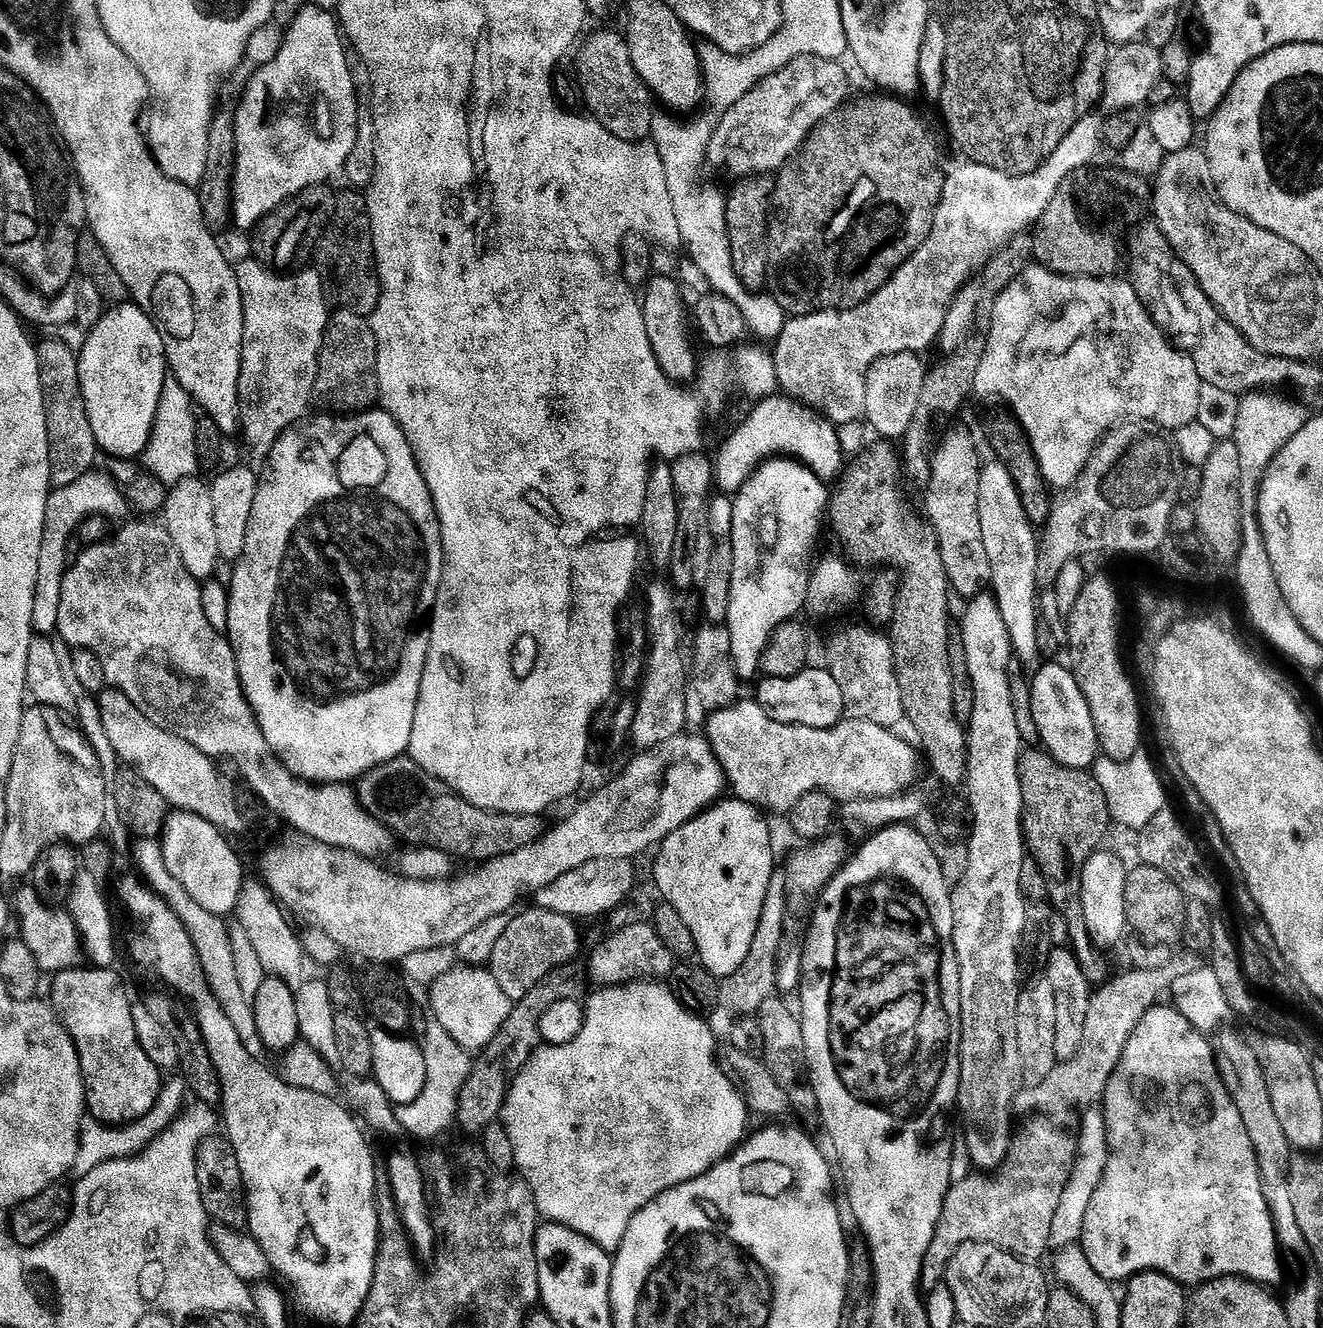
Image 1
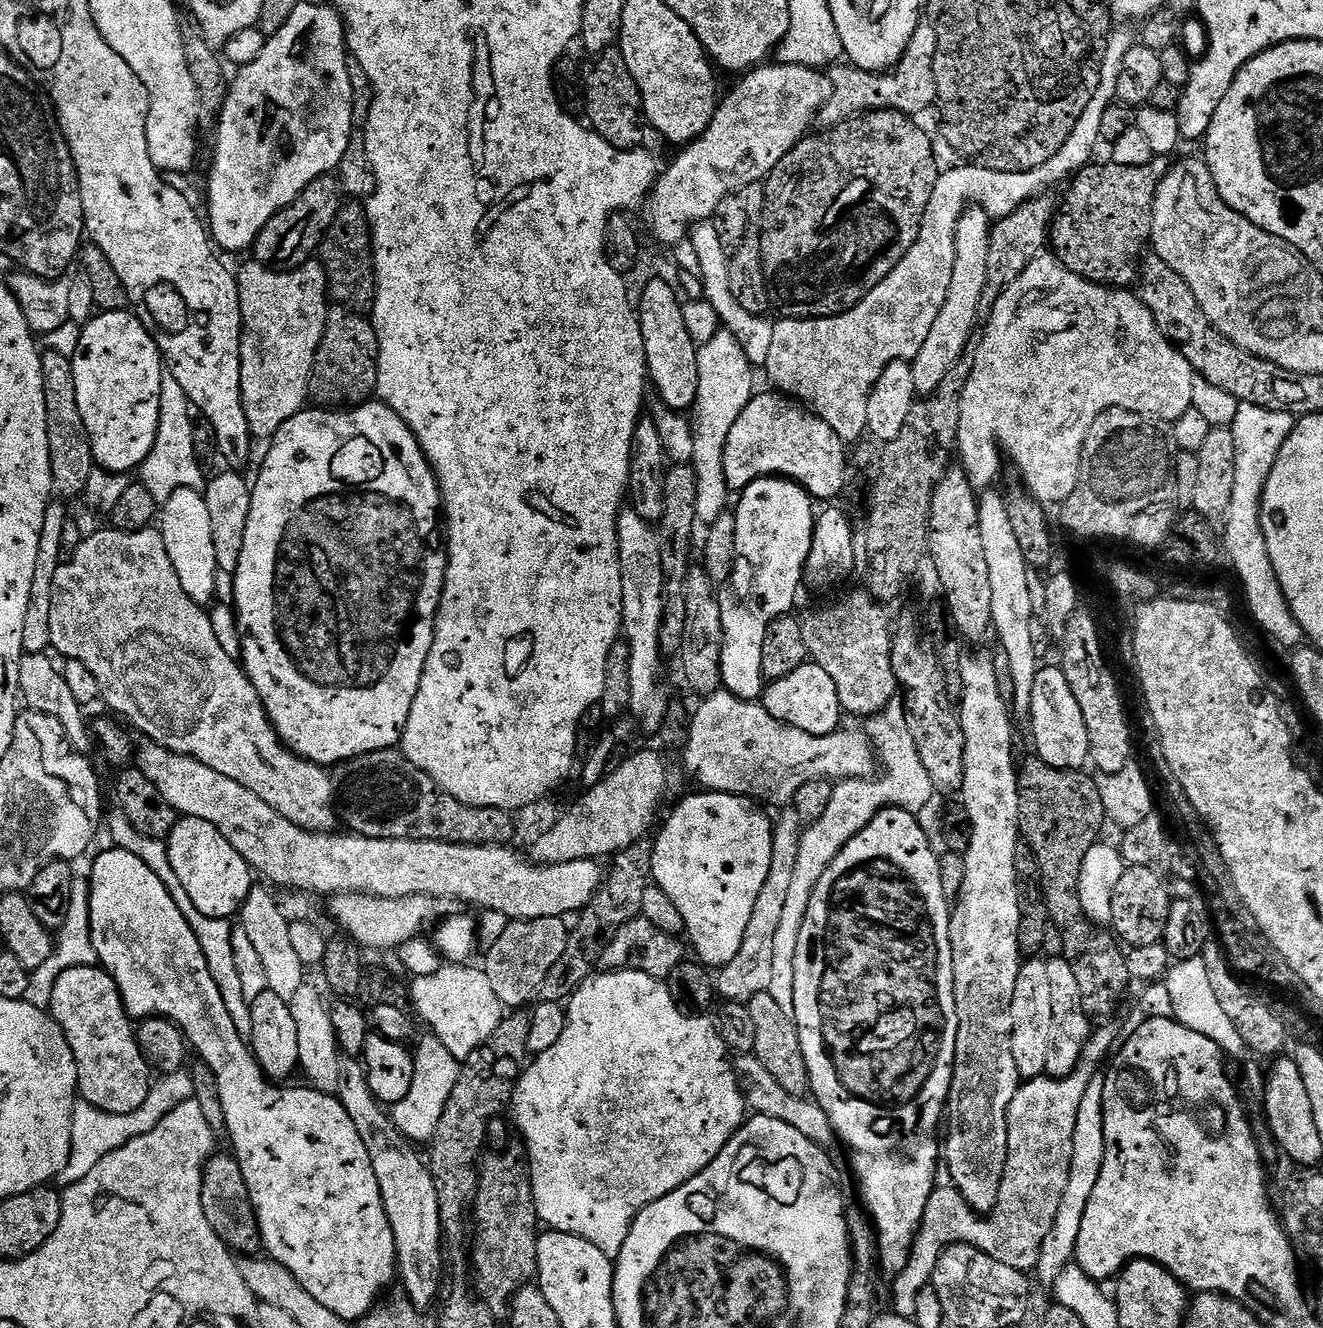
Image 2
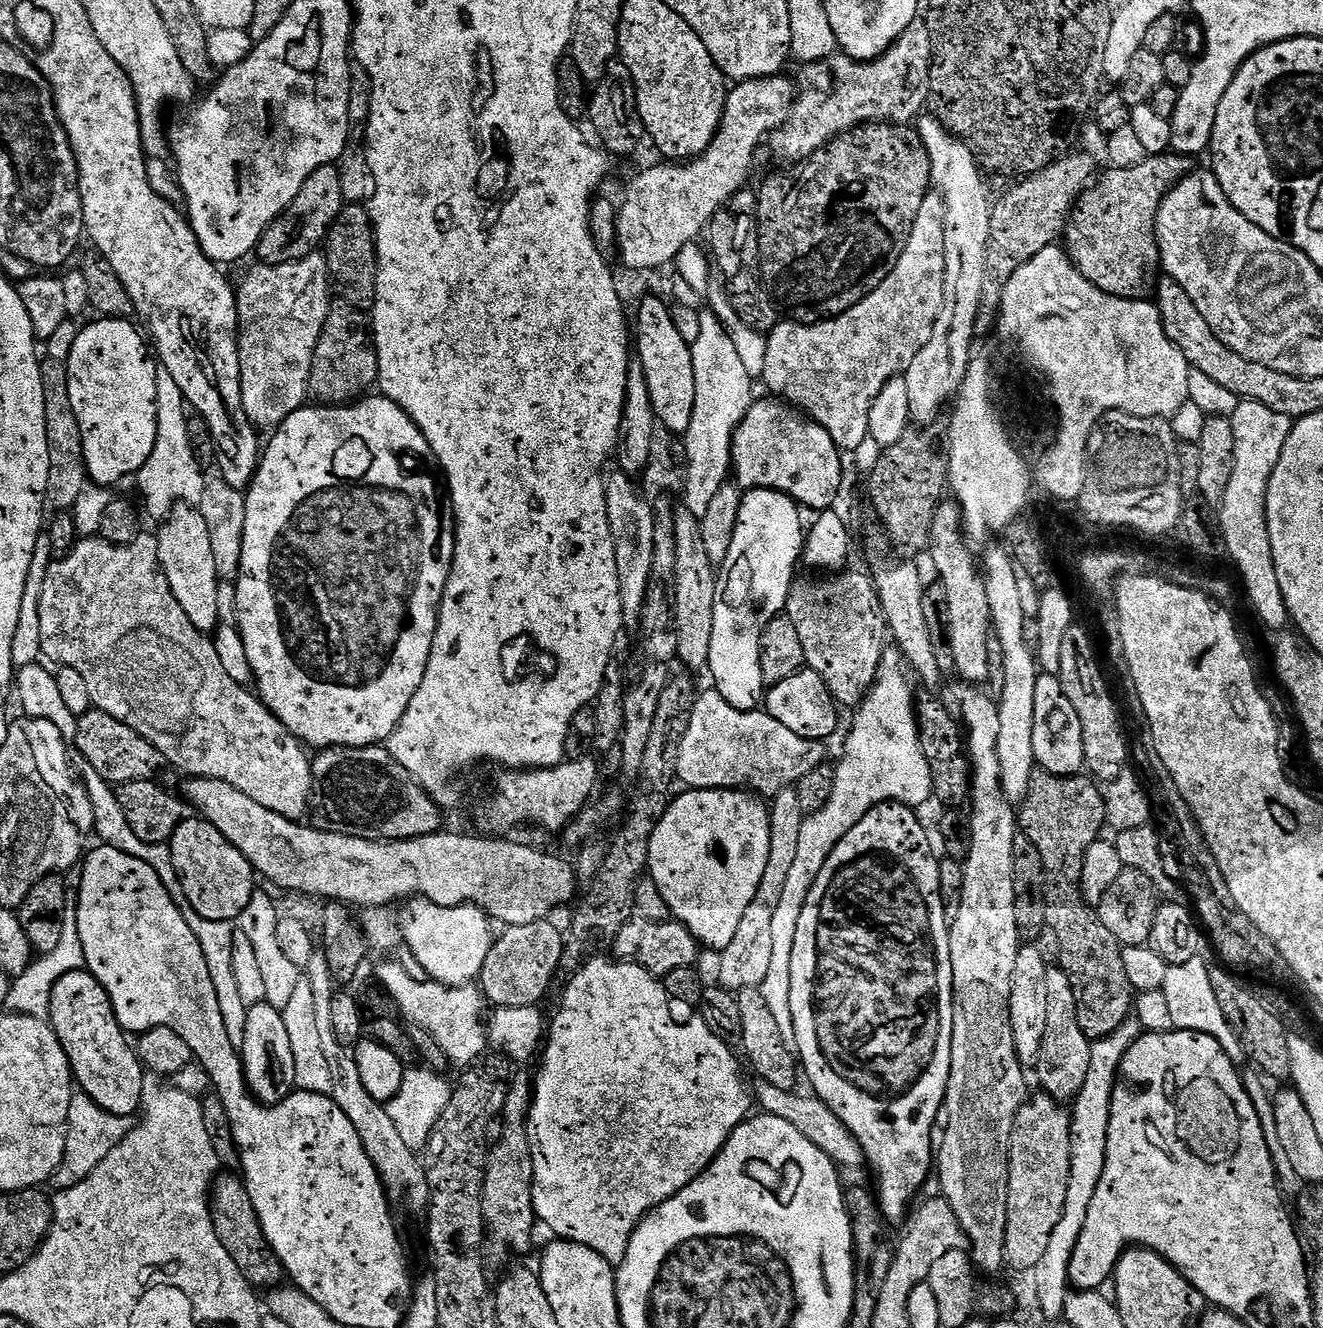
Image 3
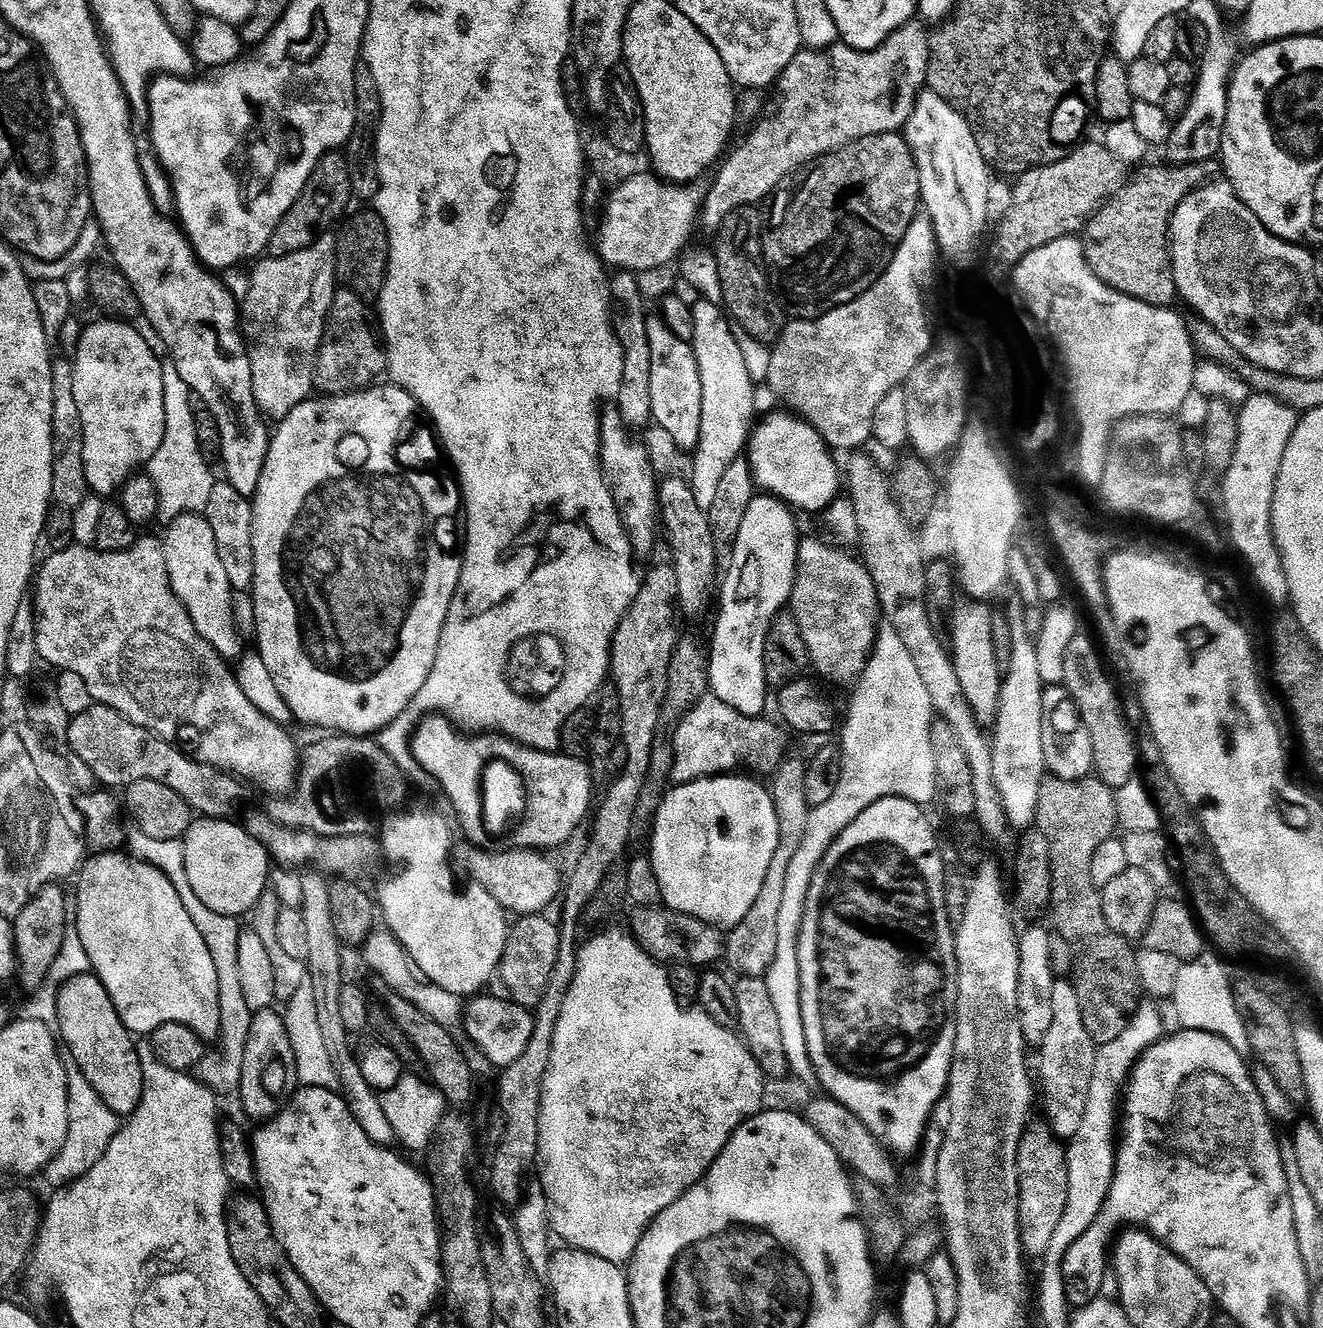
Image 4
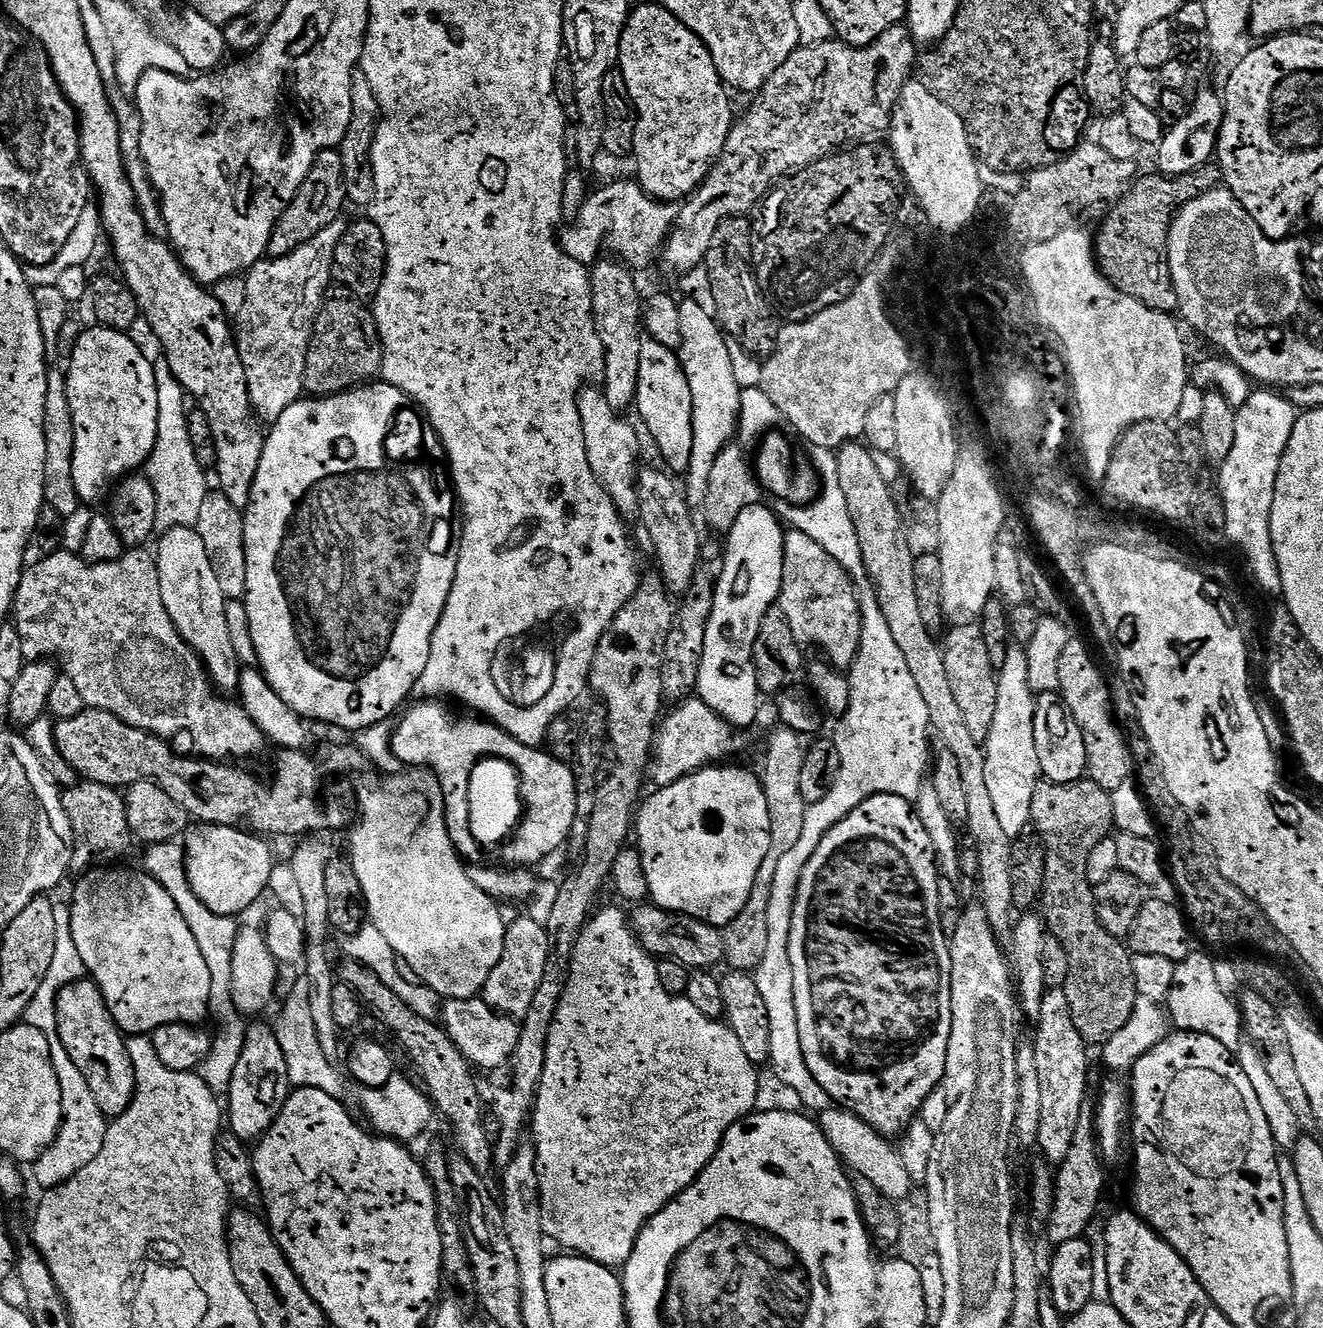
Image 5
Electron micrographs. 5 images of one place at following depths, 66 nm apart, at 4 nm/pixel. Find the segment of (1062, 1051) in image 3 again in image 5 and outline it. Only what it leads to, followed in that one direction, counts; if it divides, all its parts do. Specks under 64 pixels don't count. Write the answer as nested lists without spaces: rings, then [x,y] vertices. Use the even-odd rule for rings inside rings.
[[[1062,988],[1049,989],[1034,1040],[1035,1062],[1040,1082],[1040,1128],[1037,1145],[1049,1163],[1061,1164],[1072,1145],[1080,1118],[1085,1113],[1090,1060],[1088,1045],[1074,1026],[1069,999]]]

